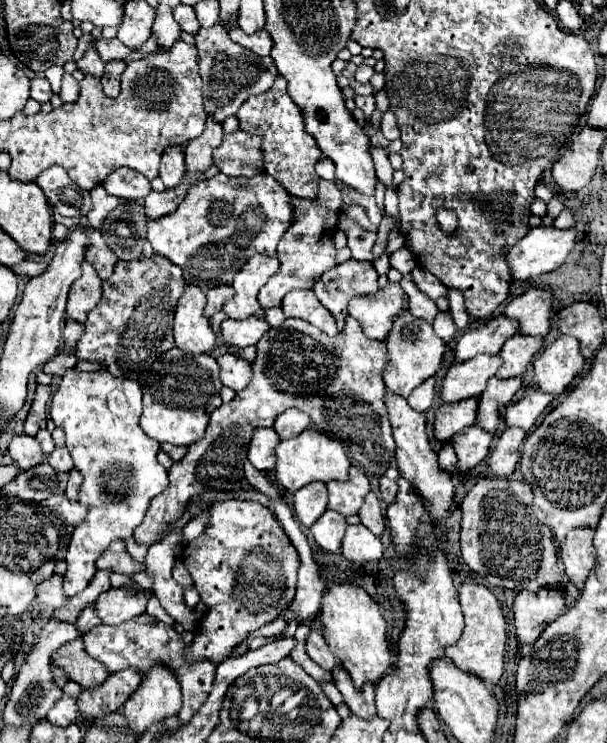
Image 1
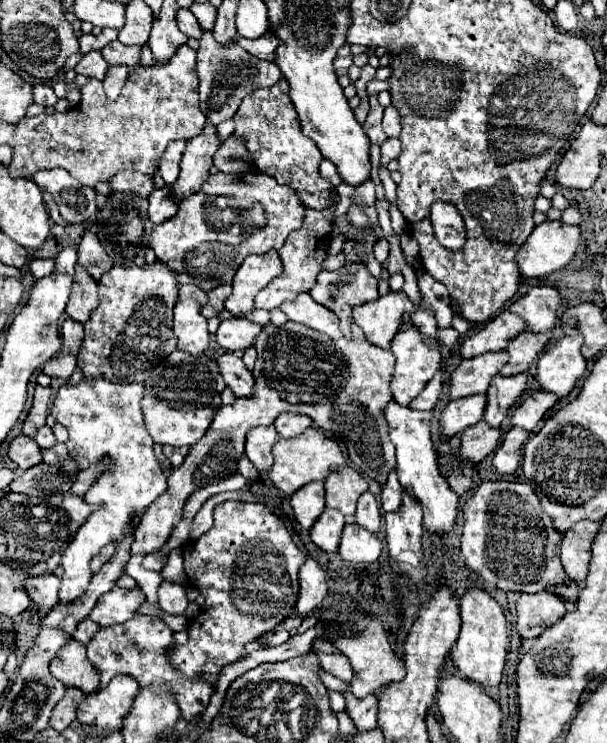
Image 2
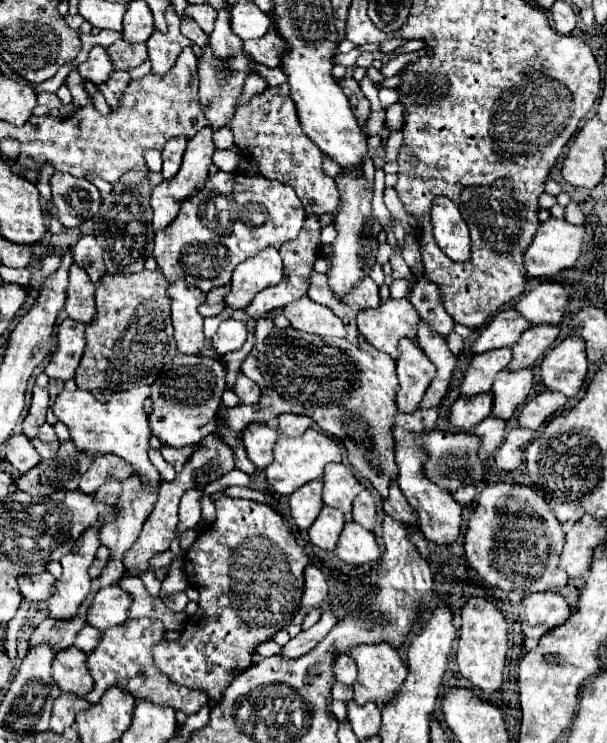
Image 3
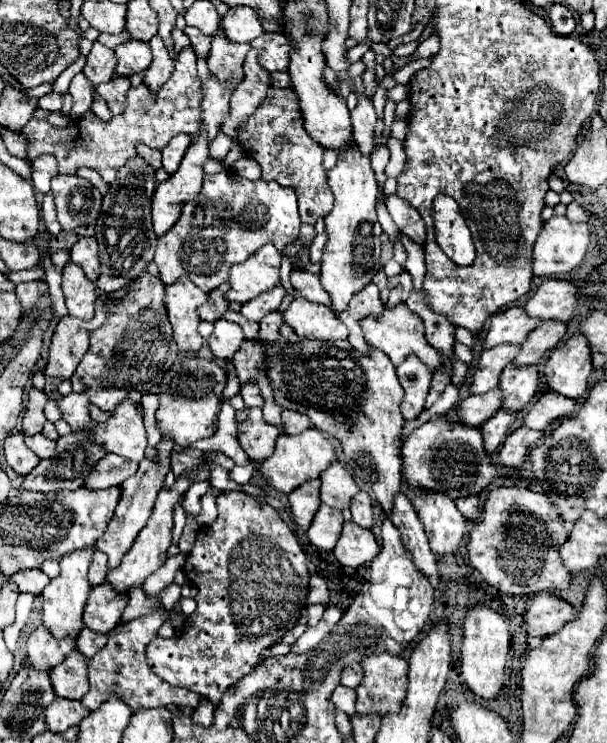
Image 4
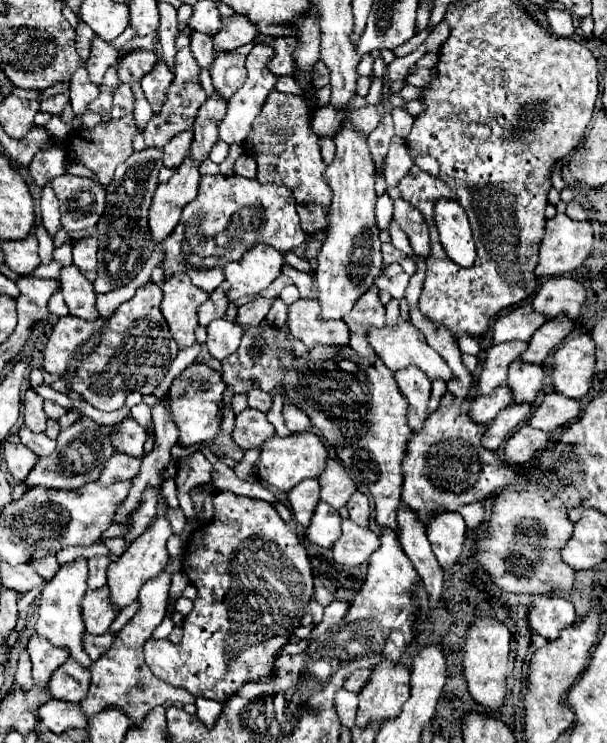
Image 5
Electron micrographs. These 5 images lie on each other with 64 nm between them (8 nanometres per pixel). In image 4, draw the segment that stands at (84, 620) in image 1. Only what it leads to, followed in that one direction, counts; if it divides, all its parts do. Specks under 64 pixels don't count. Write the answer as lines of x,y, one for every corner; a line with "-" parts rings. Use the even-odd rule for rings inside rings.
82,630
82,634
78,636
78,650
86,656
86,658
94,658
96,652
100,648
104,648
108,642
108,634
94,634
92,630

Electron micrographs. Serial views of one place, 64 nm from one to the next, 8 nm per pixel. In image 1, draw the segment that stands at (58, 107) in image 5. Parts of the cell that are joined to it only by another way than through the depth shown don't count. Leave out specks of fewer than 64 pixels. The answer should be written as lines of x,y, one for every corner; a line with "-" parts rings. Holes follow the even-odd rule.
40,76
40,78
34,78
34,80
32,80
32,88
30,88
30,96
32,96
36,102
40,102
40,104
50,102
52,90
50,90
48,80
42,78
42,76

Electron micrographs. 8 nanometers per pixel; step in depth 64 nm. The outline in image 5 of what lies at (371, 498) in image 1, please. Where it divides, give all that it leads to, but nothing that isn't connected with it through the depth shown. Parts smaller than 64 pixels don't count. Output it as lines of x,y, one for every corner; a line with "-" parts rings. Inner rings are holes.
354,492
352,498
348,500
348,512
350,520
356,522
358,526
368,526
370,524
370,502
368,496
362,492

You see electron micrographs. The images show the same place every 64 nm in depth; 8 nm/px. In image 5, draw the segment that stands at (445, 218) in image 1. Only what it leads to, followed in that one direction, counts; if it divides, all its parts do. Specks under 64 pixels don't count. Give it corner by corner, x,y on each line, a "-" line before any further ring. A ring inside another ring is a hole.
442,200
436,204
436,226
440,242
452,262
469,268
476,260
476,246
472,240
472,228
466,212
454,200

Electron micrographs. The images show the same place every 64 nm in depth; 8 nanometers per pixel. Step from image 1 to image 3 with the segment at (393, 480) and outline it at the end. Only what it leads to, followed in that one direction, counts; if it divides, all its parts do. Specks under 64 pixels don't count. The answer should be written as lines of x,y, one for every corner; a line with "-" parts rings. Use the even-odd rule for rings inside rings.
394,482
394,486
390,486
390,498
384,500
384,512
388,516
392,516
394,520
400,520
408,526
412,526
416,522
414,518
414,510
412,506
406,502
402,490
398,490
398,484

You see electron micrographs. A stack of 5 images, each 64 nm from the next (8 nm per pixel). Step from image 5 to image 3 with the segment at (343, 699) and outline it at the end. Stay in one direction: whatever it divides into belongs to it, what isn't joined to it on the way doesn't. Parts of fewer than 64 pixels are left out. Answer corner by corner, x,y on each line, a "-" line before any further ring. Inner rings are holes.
336,682
334,688
332,688
332,698
334,698
334,700
340,700
340,702
344,702
344,704
348,704
348,702
352,702
354,694
352,694
352,688
350,688
350,686
342,686
340,682

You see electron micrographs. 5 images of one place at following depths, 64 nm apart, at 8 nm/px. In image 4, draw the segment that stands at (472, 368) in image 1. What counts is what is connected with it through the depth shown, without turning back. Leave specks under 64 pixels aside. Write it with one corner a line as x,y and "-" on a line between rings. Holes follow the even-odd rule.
502,344
496,348
484,350
478,360
478,366
474,368
474,382
472,382
470,390
474,394
486,394
488,390
496,388
504,366
516,358
518,350
520,350
520,346
516,346
516,344

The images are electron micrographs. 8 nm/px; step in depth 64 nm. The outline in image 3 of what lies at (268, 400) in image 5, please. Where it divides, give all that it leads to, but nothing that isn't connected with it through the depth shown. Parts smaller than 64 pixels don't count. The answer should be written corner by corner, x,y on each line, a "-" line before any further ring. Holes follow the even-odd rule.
238,374
234,392
244,404
258,404
258,400
260,400
260,388
256,386
256,382
246,378
244,374

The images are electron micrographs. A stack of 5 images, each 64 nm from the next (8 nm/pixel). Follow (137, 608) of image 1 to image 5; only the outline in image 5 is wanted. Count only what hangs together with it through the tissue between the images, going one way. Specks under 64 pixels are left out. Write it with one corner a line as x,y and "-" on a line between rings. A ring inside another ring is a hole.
86,590
82,598
82,620
88,634
104,634
118,614
110,610
110,590

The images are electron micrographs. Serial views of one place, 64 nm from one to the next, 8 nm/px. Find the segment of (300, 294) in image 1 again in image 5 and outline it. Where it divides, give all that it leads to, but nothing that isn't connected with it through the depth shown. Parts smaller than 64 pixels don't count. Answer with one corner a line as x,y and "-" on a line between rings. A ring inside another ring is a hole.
316,300
294,302
288,312
288,328
294,338
308,346
308,350
314,346
346,346
350,338
344,322
322,322
318,318

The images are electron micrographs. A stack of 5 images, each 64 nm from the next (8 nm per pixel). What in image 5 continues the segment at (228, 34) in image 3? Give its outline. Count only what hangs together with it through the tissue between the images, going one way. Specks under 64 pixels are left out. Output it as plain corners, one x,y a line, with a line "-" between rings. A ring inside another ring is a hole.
252,41
238,50
234,50
234,54
216,54
214,60
214,70
210,70
212,82
214,82
214,90
218,90
218,94
224,100
230,100
232,94
244,84
246,80
246,56
248,52
254,48
255,42

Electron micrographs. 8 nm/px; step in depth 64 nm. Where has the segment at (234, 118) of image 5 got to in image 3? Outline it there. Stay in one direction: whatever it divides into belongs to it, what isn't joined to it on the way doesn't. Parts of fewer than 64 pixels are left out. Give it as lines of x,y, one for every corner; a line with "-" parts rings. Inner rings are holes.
250,68
250,74
248,74
248,78
244,80
244,86
242,86
242,96
238,98
238,106
248,104
252,100
252,96
262,94
266,88
268,88
266,80
256,72
256,68

